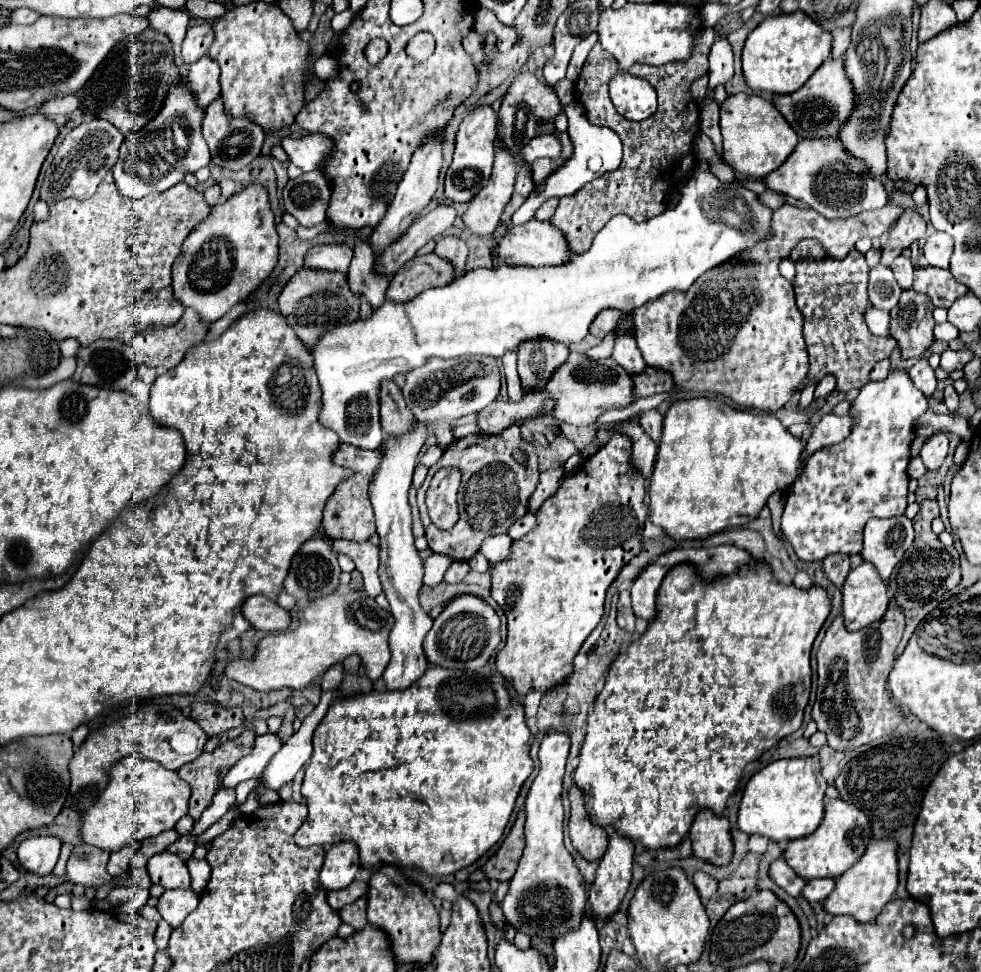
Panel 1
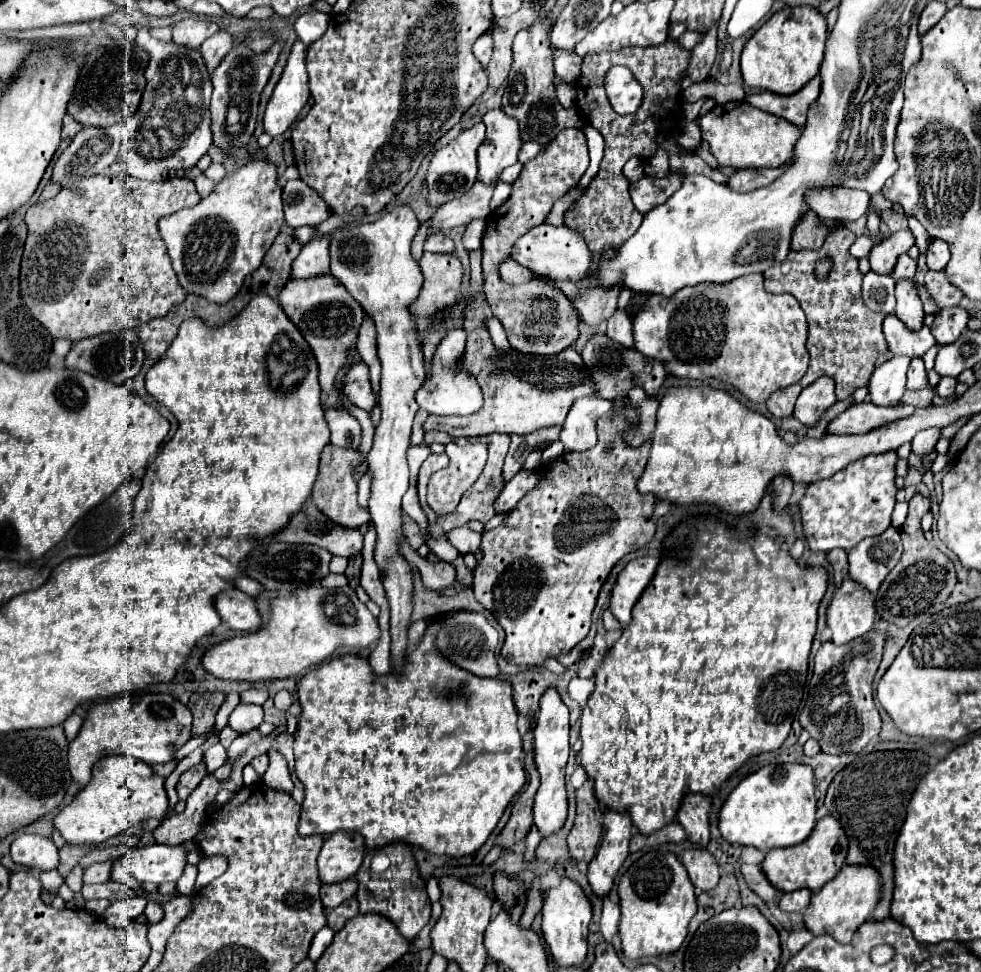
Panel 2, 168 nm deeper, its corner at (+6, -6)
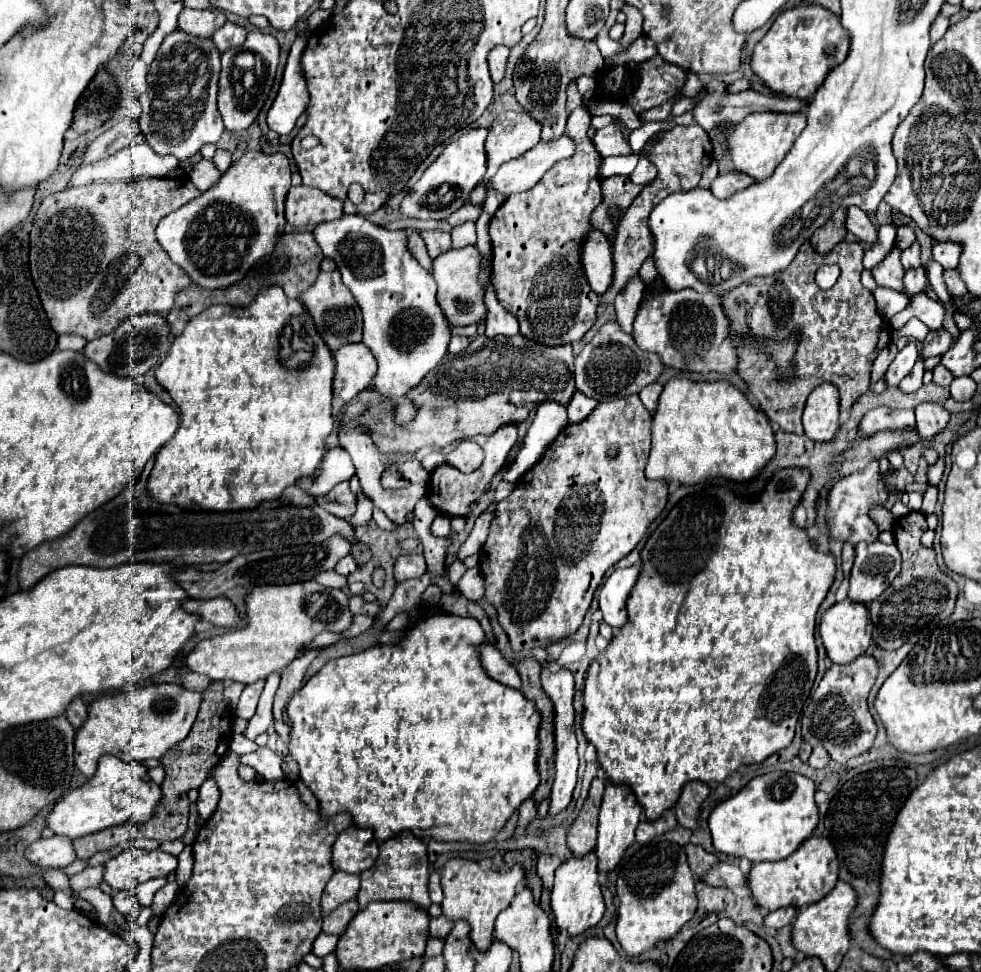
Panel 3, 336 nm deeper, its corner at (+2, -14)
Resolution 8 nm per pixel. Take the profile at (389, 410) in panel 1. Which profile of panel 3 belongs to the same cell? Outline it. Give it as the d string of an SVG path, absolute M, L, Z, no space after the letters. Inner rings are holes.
M348 344L340 346L334 352L336 368L334 368L334 396L342 402L350 402L360 390L372 386L372 374L376 374L376 360L374 354L364 346Z

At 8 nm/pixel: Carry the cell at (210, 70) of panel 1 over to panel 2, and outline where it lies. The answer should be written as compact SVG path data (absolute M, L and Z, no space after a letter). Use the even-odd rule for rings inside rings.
M220 30L220 32L216 32L214 36L210 36L208 42L204 42L204 44L200 46L200 54L202 54L204 64L206 64L206 68L208 68L210 74L216 70L216 64L230 52L232 38L234 38L234 34Z

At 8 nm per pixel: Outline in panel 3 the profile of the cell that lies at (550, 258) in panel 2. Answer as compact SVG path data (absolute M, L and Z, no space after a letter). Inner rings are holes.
M592 230L586 236L582 264L592 290L596 294L604 294L612 284L612 242L604 232Z

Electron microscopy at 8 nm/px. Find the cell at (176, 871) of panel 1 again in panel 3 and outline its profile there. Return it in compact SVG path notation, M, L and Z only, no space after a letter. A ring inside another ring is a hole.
M126 848L116 858L110 858L104 864L104 882L116 890L130 890L132 882L146 882L158 876L168 876L178 866L178 858L164 850L142 850Z

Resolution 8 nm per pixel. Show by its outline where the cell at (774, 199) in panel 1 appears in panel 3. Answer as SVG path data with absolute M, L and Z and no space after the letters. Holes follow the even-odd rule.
M838 208L832 214L832 218L812 234L810 242L816 252L828 254L836 246L836 242L842 242L848 236L848 230L844 226L844 218L846 218L846 208Z

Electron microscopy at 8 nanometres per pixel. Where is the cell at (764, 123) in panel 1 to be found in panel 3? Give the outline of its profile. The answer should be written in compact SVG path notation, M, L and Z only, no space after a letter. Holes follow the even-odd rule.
M800 110L800 114L772 114L772 112L750 114L740 124L736 124L730 130L730 134L726 136L736 170L752 176L756 182L770 178L774 174L776 166L790 152L794 140L804 130L804 126L806 126L806 114L802 110Z

